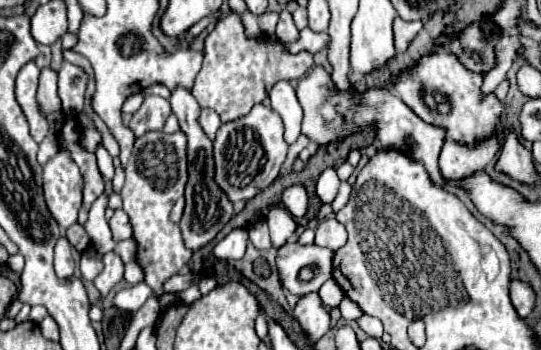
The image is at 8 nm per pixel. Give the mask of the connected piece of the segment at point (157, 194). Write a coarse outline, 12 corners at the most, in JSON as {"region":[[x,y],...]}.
{"region":[[187,136],[135,140],[121,190],[157,312],[191,258],[169,212],[187,184]]}

